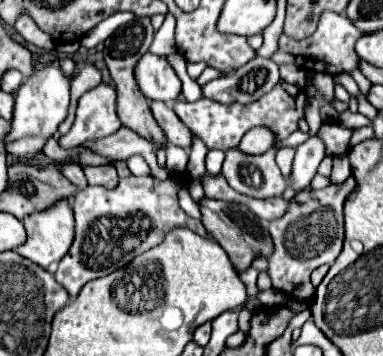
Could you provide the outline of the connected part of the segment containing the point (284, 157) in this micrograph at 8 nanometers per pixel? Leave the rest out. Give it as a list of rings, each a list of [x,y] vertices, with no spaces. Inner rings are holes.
[[[282,146],[278,150],[278,154],[276,154],[276,162],[278,162],[278,168],[280,168],[284,178],[286,178],[286,174],[292,168],[292,154],[294,154],[294,148],[290,148],[290,146]]]

